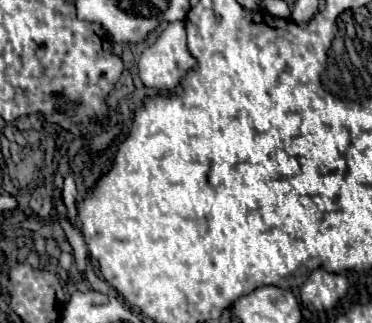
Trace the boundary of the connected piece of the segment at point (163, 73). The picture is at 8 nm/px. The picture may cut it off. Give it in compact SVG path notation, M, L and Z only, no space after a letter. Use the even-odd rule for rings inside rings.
M172 22L158 36L158 40L142 52L142 56L138 60L138 74L140 74L140 80L144 82L144 86L148 86L148 88L174 90L180 84L180 78L194 66L196 66L196 60L192 58L192 54L186 48L184 22Z

